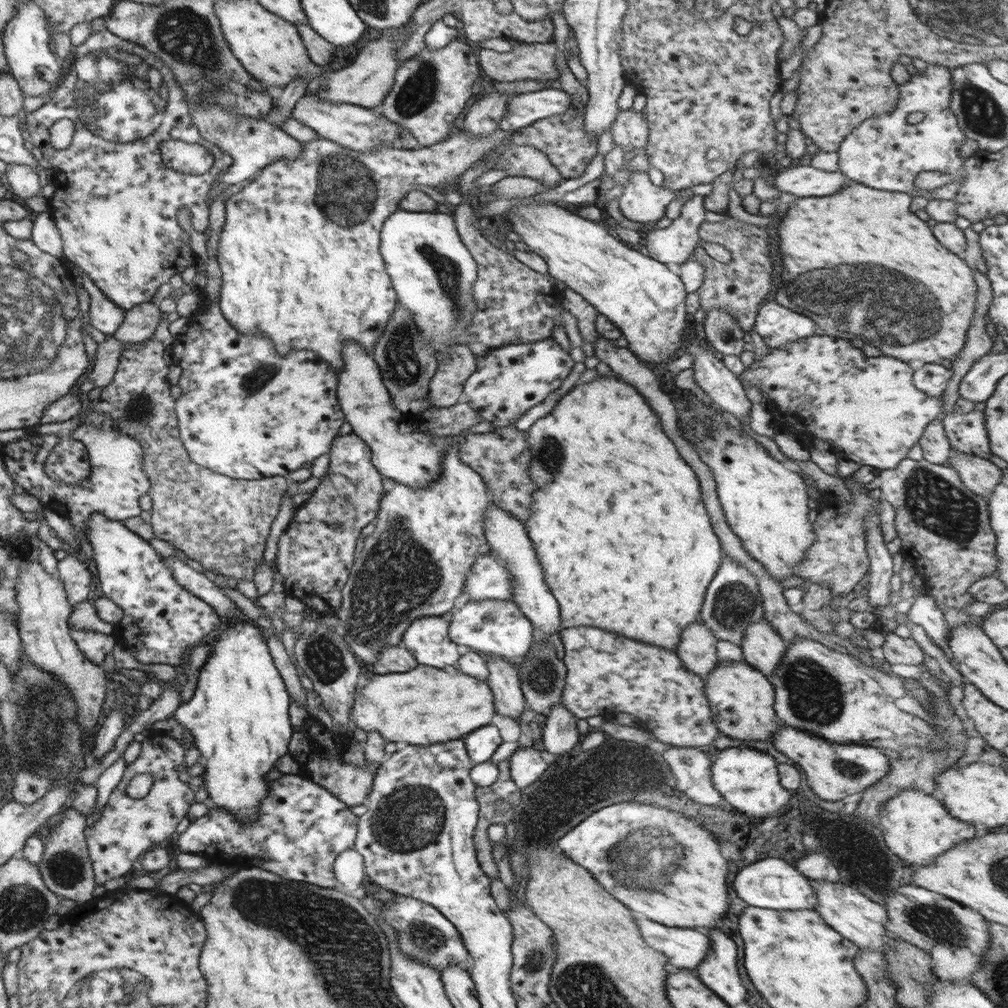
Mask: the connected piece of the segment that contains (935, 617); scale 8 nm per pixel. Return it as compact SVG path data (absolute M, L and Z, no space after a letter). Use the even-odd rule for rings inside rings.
M926 594L914 598L914 604L907 616L912 623L921 626L936 645L947 652L947 640L951 627L944 619L942 611L936 602Z

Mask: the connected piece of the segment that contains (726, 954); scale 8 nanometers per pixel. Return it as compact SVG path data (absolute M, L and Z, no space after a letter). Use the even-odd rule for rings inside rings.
M707 931L710 939L705 959L696 967L699 979L729 1007L747 1000L746 988L738 973L738 948L726 933Z

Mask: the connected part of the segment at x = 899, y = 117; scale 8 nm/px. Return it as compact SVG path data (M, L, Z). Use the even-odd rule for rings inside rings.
M928 64L926 70L918 72L917 76L910 76L910 79L899 88L899 100L896 109L867 119L857 126L837 148L839 156L839 170L848 180L868 186L878 191L905 192L910 196L923 196L928 200L939 198L940 200L955 200L966 171L963 170L965 159L960 156L959 148L967 136L960 130L958 119L950 109L952 104L952 72L948 68L938 64ZM922 112L926 115L920 122L908 122L910 114ZM922 172L939 172L943 177L942 186L932 191L924 191L916 188L916 176Z

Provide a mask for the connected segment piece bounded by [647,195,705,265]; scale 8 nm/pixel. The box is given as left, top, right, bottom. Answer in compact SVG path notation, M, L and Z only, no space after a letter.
M702 195L692 196L670 226L649 229L647 249L650 257L664 264L680 265L692 258L700 243L699 226L705 222L704 201Z

